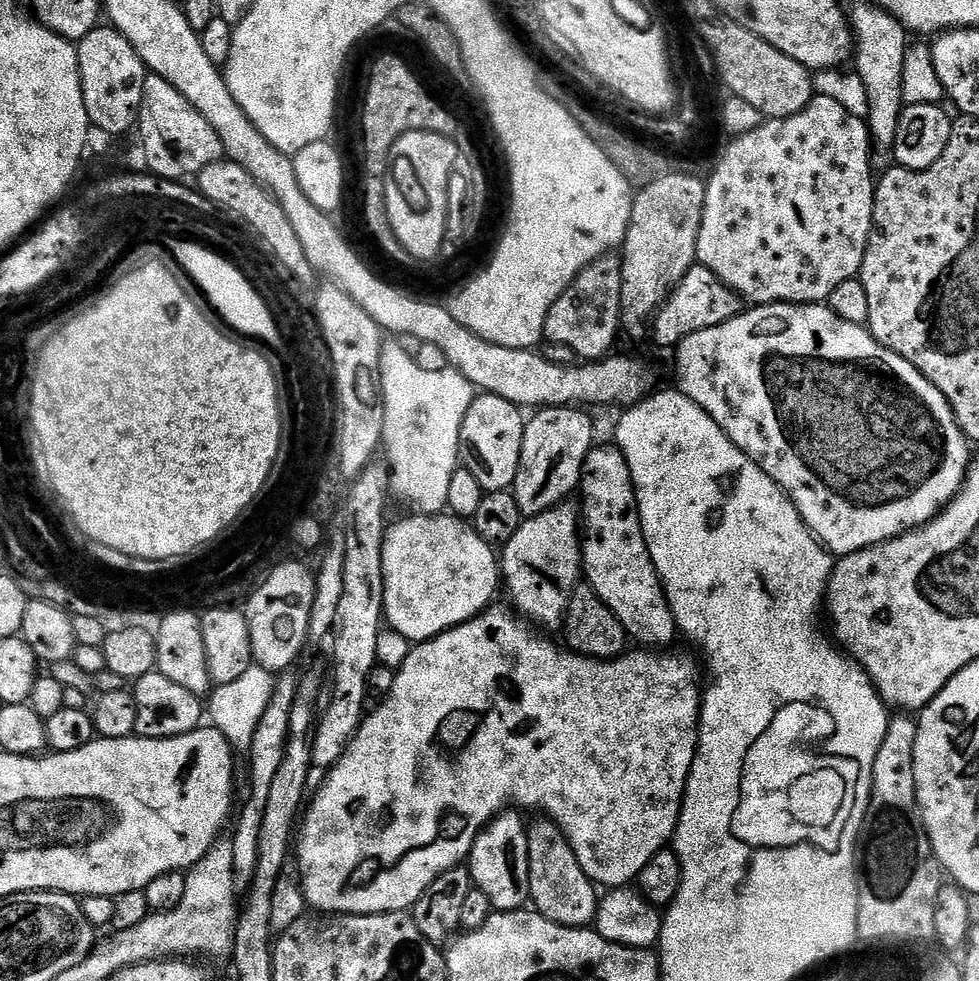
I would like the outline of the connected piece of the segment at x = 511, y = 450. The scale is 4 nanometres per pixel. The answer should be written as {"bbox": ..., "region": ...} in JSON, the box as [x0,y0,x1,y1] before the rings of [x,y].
{"bbox":[458,394,526,493],"region":[[[480,394],[466,410],[462,430],[458,434],[459,463],[483,486],[485,493],[507,492],[518,474],[522,454],[522,434],[526,416],[517,405],[506,402],[506,398]]]}

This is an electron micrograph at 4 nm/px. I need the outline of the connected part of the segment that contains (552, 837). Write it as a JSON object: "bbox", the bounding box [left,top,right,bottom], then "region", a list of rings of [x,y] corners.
{"bbox":[524,818,599,928],"region":[[[547,818],[531,824],[527,829],[528,850],[524,857],[526,870],[526,894],[534,905],[533,909],[541,916],[556,924],[566,925],[568,928],[585,927],[593,923],[599,906],[597,887],[587,874],[582,871],[577,856],[564,838],[564,833],[555,823]]]}

